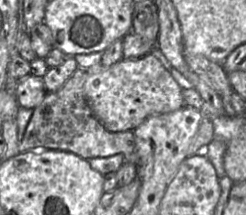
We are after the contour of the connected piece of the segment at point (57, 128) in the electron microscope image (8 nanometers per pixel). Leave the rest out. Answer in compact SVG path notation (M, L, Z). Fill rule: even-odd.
M77 68L72 76L56 92L47 93L37 106L19 143L19 152L34 148L67 151L83 159L123 155L128 163L137 165L133 131L109 132L92 113L84 95L84 84L89 70Z

